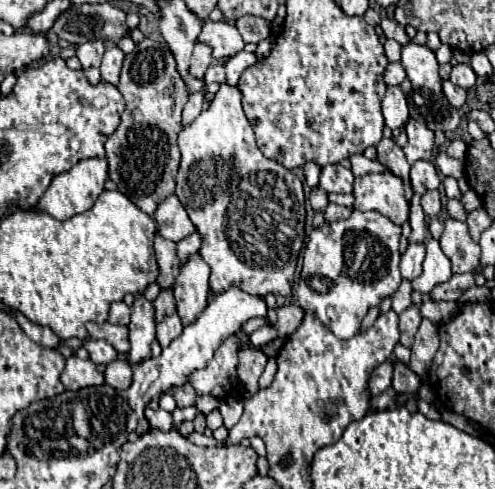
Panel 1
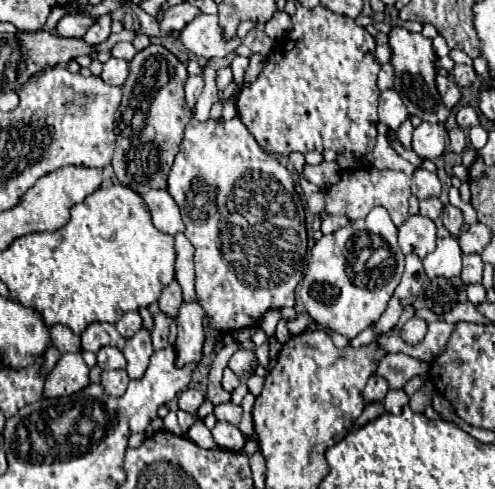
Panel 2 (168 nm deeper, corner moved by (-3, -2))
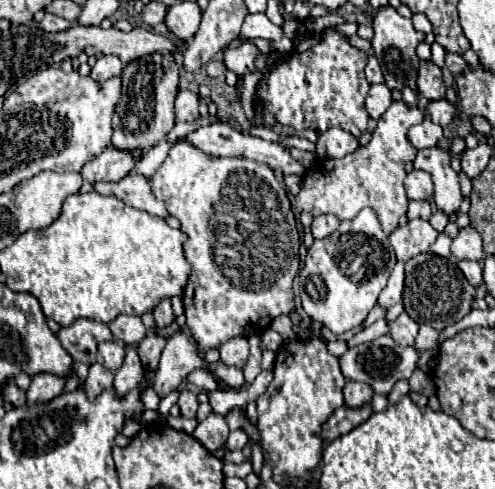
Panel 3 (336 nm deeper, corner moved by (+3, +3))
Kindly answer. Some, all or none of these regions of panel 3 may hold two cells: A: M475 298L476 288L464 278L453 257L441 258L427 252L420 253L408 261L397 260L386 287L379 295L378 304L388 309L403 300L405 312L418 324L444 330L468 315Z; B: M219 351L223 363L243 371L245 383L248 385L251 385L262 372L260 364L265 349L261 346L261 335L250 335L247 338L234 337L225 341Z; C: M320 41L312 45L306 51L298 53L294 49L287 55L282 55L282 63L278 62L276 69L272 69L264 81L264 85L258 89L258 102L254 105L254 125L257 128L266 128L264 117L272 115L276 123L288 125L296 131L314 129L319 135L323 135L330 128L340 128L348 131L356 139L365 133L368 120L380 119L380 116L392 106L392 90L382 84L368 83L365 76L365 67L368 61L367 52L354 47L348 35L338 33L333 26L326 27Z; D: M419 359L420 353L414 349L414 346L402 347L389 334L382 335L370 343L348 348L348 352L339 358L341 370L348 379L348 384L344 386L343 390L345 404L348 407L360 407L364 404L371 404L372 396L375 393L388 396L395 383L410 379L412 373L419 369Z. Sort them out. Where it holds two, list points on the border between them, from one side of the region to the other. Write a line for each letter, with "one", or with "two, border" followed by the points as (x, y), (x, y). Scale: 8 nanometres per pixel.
A: two, border (405, 261), (404, 280), (403, 299)
B: two, border (247, 338), (248, 354), (242, 369)
C: two, border (371, 84), (364, 102), (365, 110), (371, 117)
D: two, border (348, 380), (365, 382), (375, 392)

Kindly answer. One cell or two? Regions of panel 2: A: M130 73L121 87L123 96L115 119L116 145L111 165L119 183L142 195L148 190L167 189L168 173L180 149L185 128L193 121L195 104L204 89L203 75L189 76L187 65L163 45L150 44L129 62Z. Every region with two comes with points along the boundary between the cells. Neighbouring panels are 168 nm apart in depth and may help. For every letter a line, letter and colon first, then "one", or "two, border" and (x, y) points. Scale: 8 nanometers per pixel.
A: two, border (189, 76), (184, 82), (184, 99), (192, 113)

